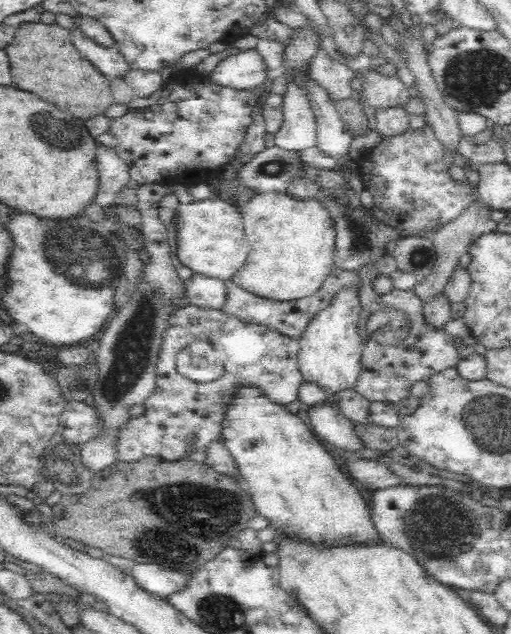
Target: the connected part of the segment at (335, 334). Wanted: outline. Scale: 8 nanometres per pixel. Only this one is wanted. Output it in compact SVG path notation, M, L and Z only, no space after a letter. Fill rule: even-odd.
M355 285L340 288L331 304L320 308L310 319L299 341L299 369L305 382L315 382L333 393L345 388L354 388L361 372L362 338L357 329L357 319L361 310L360 289Z

